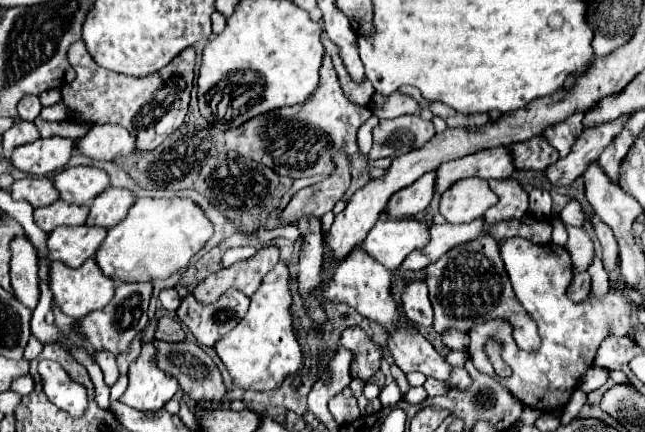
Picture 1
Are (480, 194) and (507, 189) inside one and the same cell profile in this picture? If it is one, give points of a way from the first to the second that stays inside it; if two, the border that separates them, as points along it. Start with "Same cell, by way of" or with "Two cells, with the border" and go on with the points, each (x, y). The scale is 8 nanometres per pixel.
Two cells, with the border (482, 219), (483, 215), (498, 203), (498, 197), (491, 191), (488, 182)

